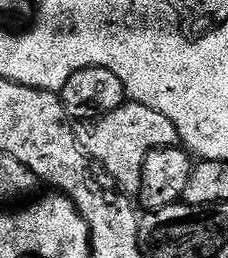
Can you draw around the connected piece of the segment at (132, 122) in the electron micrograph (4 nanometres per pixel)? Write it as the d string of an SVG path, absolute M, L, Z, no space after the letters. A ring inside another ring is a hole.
M133 102L121 104L119 108L112 110L112 114L102 116L91 128L94 129L91 130L90 137L84 140L84 144L93 163L99 169L102 167L115 180L113 183L126 194L137 193L144 158L148 158L152 150L173 148L179 143L176 126L172 126L172 122L164 118L164 114Z

